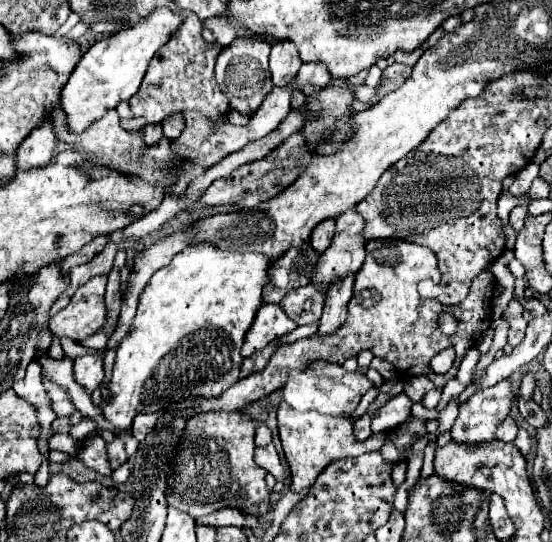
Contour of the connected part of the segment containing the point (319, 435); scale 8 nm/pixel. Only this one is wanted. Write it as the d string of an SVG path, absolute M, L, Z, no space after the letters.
M281 404L277 410L279 420L279 436L285 452L285 460L291 470L291 492L303 492L311 488L315 478L323 472L327 464L333 460L343 460L351 456L361 456L369 450L379 450L385 442L388 431L371 436L367 442L357 442L353 436L353 422L347 416L323 416L319 412L297 412L289 408L289 404Z

